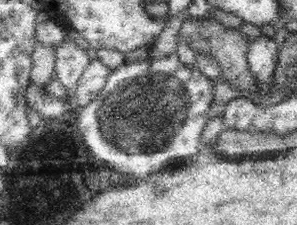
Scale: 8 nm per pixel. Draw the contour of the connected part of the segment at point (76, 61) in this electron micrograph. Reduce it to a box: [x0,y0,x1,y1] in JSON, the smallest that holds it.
[55,37,91,95]

